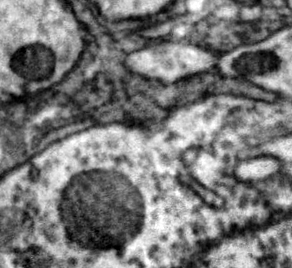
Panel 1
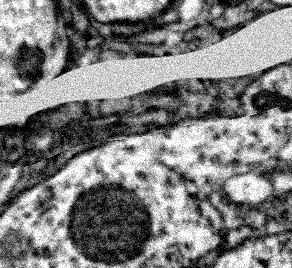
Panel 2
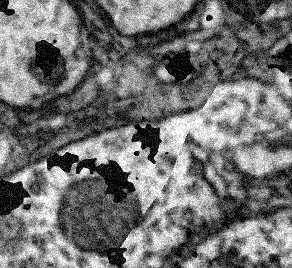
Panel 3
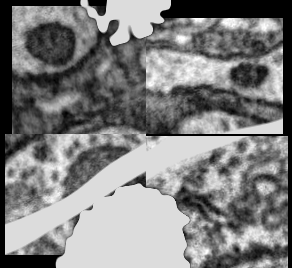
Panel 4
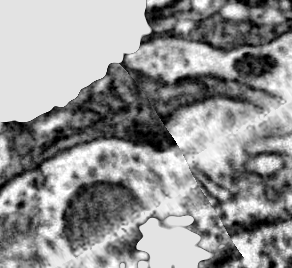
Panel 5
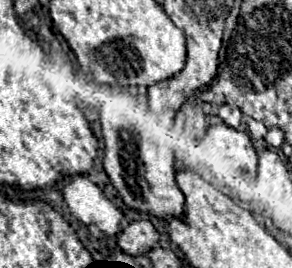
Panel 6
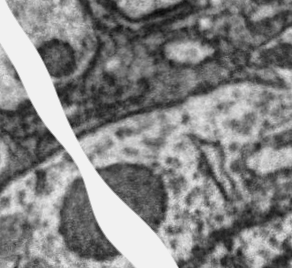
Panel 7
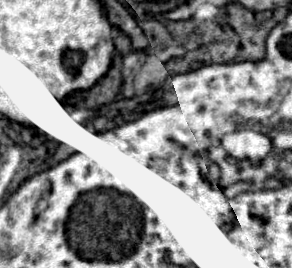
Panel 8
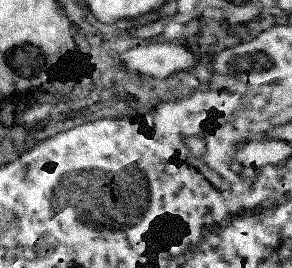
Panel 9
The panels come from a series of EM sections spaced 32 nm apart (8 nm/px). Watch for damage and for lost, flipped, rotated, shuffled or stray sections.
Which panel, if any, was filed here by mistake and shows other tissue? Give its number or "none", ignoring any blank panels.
6

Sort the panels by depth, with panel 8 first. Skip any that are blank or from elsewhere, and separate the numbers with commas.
8, 2, 3, 7, 9, 1, 5, 4

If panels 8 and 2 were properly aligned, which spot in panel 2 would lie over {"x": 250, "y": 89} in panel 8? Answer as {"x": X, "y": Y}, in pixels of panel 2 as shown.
{"x": 248, "y": 136}

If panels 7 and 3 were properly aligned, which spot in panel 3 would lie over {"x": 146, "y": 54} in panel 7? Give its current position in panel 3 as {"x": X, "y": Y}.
{"x": 134, "y": 72}

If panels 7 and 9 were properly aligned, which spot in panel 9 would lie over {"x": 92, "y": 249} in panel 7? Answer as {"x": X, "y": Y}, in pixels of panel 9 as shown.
{"x": 106, "y": 221}

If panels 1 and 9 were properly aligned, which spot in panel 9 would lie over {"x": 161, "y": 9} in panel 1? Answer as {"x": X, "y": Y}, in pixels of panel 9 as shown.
{"x": 151, "y": 8}

